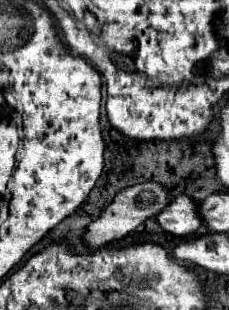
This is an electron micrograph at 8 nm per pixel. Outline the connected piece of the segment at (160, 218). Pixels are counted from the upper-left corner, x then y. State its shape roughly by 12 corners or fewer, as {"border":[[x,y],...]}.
{"border":[[179,195],[155,221],[185,237],[201,227],[197,203]]}

